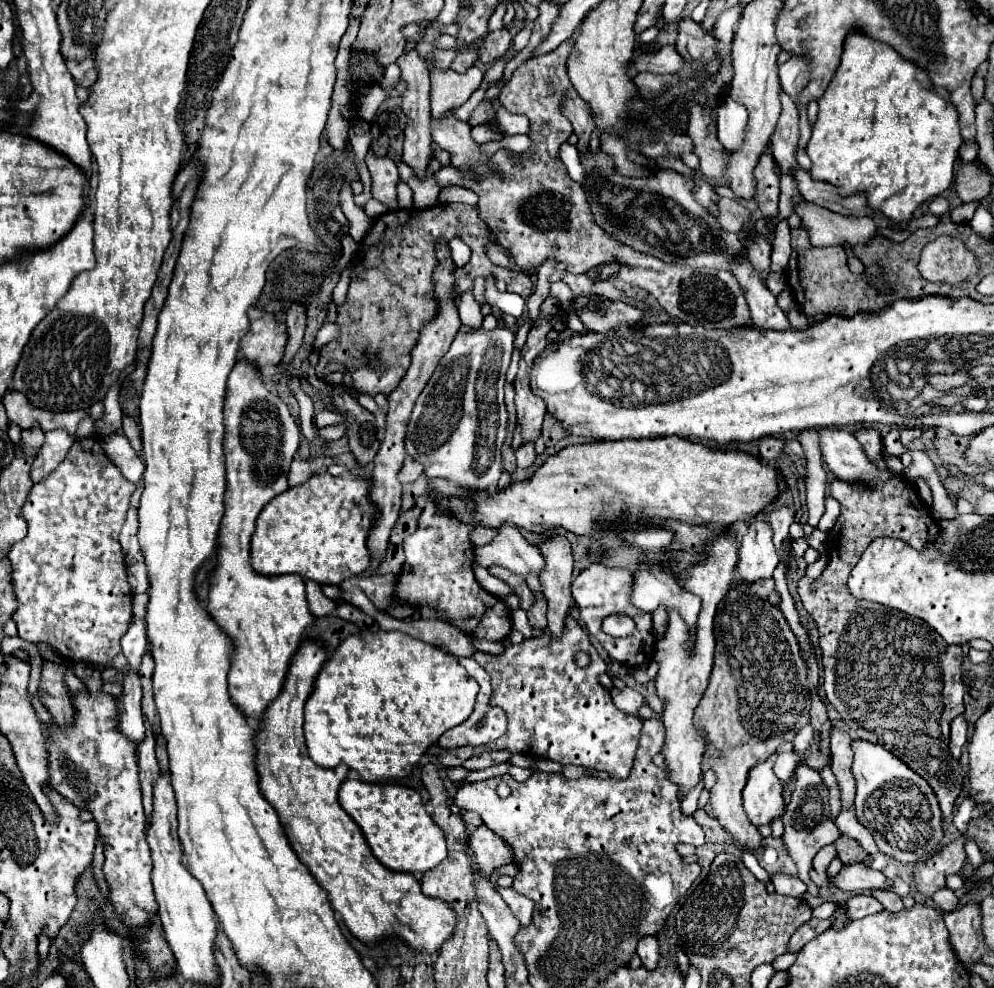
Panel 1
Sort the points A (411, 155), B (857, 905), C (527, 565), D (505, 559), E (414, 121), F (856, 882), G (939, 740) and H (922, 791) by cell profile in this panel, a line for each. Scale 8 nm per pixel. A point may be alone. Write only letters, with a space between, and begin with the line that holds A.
A E
B
C D
F
G
H

